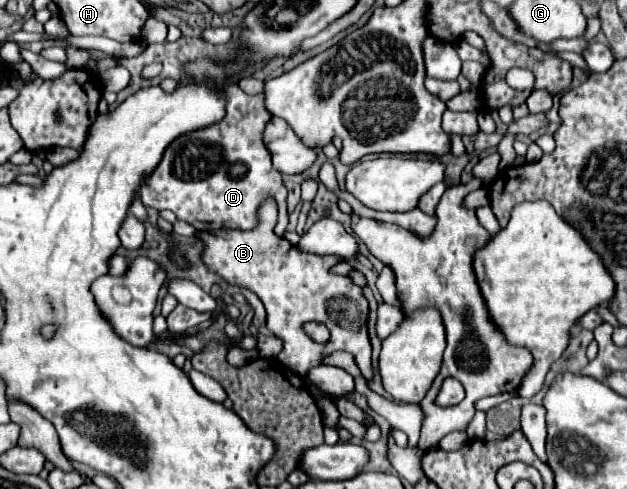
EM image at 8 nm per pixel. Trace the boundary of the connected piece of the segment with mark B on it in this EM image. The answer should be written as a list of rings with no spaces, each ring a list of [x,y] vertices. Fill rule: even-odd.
[[[265,199],[265,203],[261,203],[261,207],[257,209],[257,227],[251,231],[241,231],[241,229],[219,229],[219,231],[201,231],[195,233],[197,239],[203,243],[203,263],[207,265],[207,269],[211,273],[221,275],[229,285],[237,285],[243,289],[253,291],[265,305],[265,311],[269,313],[267,317],[267,329],[283,339],[283,349],[279,353],[279,361],[285,363],[293,373],[297,375],[305,375],[305,371],[309,371],[311,367],[317,367],[323,363],[323,357],[331,355],[333,351],[347,351],[355,355],[357,367],[361,369],[361,373],[365,375],[365,379],[371,379],[371,343],[367,337],[367,301],[363,297],[363,291],[353,285],[353,281],[349,277],[343,275],[333,275],[329,273],[329,267],[342,261],[337,255],[318,256],[311,253],[303,253],[297,247],[289,245],[287,239],[275,237],[273,233],[273,221],[277,221],[277,203],[275,199]],[[305,321],[321,321],[329,327],[331,331],[331,339],[325,345],[319,345],[315,341],[311,341],[301,325]]]

